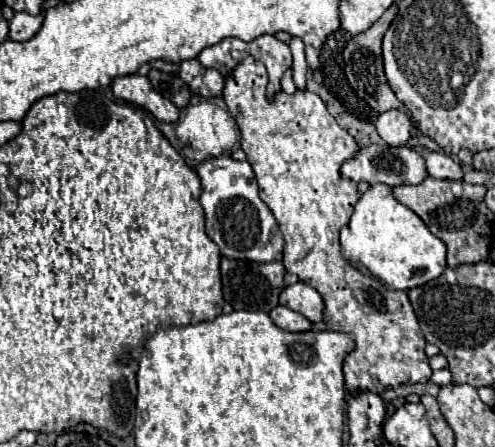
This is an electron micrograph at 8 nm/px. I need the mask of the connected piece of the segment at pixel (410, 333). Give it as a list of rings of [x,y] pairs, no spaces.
[[[248,56],[244,62],[236,66],[232,76],[226,78],[224,86],[224,100],[228,112],[236,120],[240,128],[240,144],[246,152],[246,160],[256,172],[260,198],[272,210],[276,222],[280,224],[282,236],[286,240],[284,246],[284,268],[288,273],[296,274],[302,282],[310,284],[318,290],[324,300],[324,324],[328,330],[346,332],[354,338],[356,348],[344,362],[344,376],[346,376],[346,390],[354,392],[374,392],[382,394],[388,388],[398,388],[402,384],[418,384],[428,382],[432,376],[432,368],[428,364],[428,356],[424,354],[424,334],[418,326],[416,314],[410,306],[408,294],[400,290],[392,290],[392,296],[386,296],[388,290],[382,286],[380,280],[372,276],[364,276],[356,268],[352,268],[340,256],[340,228],[350,220],[354,204],[358,202],[360,194],[356,190],[356,182],[344,180],[340,176],[340,166],[344,160],[352,158],[358,150],[356,140],[342,130],[336,120],[328,114],[326,104],[312,92],[296,92],[288,96],[286,92],[276,94],[274,102],[266,100],[266,68],[260,60]]]

